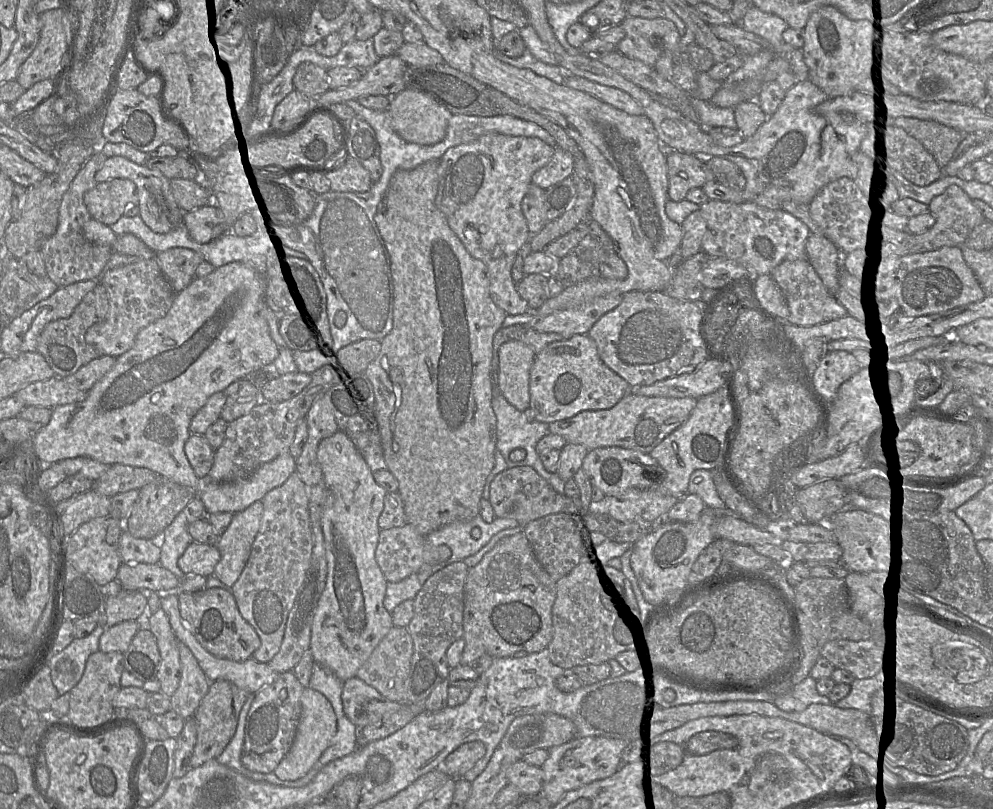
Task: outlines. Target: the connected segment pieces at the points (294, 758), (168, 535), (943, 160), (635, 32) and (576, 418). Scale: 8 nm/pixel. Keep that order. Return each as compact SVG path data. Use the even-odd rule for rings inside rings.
M305 687L301 695L301 715L294 742L274 773L280 780L295 781L304 777L333 741L337 718L330 701L319 691Z
M180 512L152 541L161 548L159 564L183 581L186 575L179 569L178 559L193 541L188 532L188 522L184 512Z
M895 114L900 117L907 131L928 150L941 169L951 160L955 150L964 138L964 133L933 120L921 119L909 114Z
M627 16L621 27L625 31L625 37L617 45L616 51L626 58L644 63L659 74L668 74L671 77L672 68L679 61L676 56L680 36L675 25L664 17L648 20Z
M631 390L613 407L585 410L578 414L549 423L549 431L562 436L566 443L581 444L588 450L599 447L619 446L650 452L689 417L697 399L638 395Z

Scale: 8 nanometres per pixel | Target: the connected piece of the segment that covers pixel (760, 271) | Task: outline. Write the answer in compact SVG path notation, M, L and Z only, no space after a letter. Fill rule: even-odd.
M709 200L700 205L706 222L702 250L709 258L724 258L742 265L751 277L770 275L784 261L805 260L805 246L811 232L801 220L782 210L769 210L755 203Z

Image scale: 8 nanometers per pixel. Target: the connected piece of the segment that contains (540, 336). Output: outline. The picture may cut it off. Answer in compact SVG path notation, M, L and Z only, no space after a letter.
M518 324L509 327L501 327L493 338L493 356L492 356L492 384L494 392L498 392L498 365L499 365L499 348L502 344L517 340L524 342L538 354L547 345L561 341L565 337L559 333L541 333L536 331L532 324Z

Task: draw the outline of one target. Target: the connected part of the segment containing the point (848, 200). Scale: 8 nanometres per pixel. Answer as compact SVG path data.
M842 178L822 187L808 205L811 220L820 228L842 254L855 252L862 248L872 236L883 233L878 219L855 183Z

